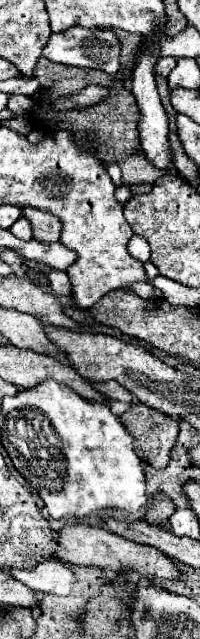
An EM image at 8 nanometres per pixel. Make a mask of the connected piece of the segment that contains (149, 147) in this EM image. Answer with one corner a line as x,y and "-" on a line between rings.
144,53
140,63
136,65
134,73
132,73
132,95
136,97
136,103
140,107
140,143
142,143
142,149
146,153
146,159
152,161
158,169
162,169
164,173
170,171
170,165
172,165
172,159
170,159
170,145
168,145
168,117
166,117
166,111
160,103
160,95
156,91
156,83
154,83
154,65
156,65
156,59
152,59
150,53

